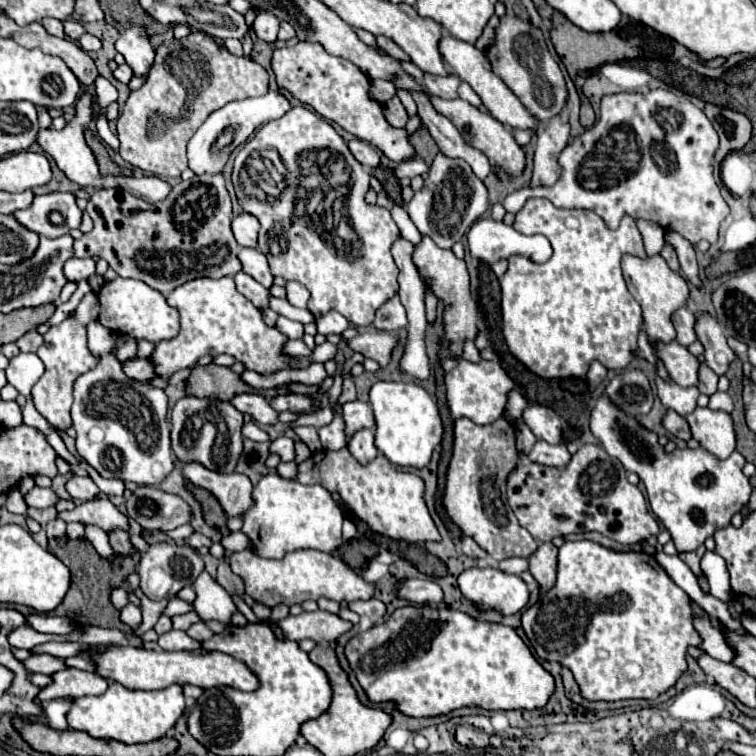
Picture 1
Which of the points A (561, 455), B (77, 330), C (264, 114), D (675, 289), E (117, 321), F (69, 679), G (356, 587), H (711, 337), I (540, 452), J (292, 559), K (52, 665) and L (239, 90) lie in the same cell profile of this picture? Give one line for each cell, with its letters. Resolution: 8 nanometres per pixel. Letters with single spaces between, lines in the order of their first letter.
A I
B
C
D
E
F
G J
H
K
L

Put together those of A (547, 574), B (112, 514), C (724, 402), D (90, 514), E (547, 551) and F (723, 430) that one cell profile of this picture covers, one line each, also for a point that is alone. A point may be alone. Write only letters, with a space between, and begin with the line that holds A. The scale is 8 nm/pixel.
A E
B D
C
F

